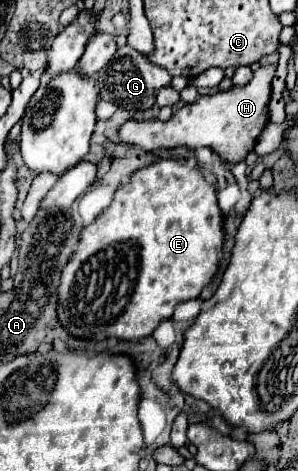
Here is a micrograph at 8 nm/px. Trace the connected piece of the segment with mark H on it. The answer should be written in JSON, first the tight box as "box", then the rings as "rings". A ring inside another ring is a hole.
{"box":[118,66,276,164],"rings":[[[260,66],[254,72],[254,78],[244,88],[230,88],[228,92],[216,92],[212,96],[200,96],[194,104],[180,108],[168,122],[160,120],[146,120],[136,122],[130,120],[120,128],[118,142],[128,146],[140,146],[144,150],[158,150],[158,148],[210,148],[216,152],[224,164],[238,164],[242,162],[252,150],[268,124],[270,112],[270,96],[272,96],[272,80],[276,76],[276,66]]]}

